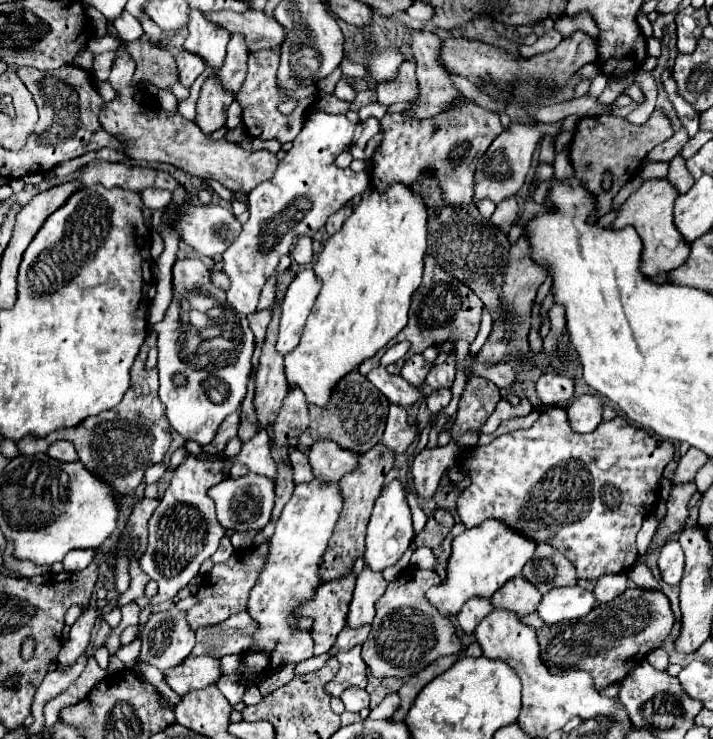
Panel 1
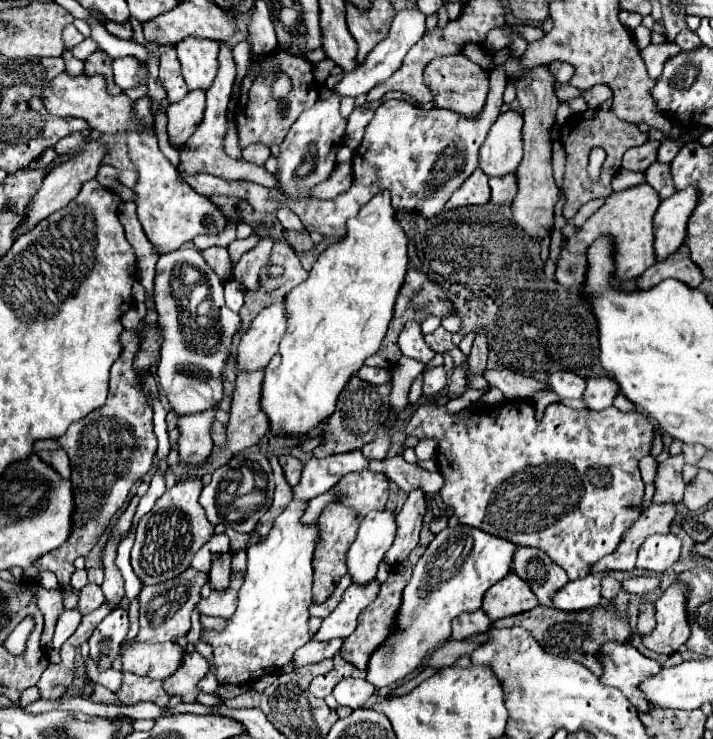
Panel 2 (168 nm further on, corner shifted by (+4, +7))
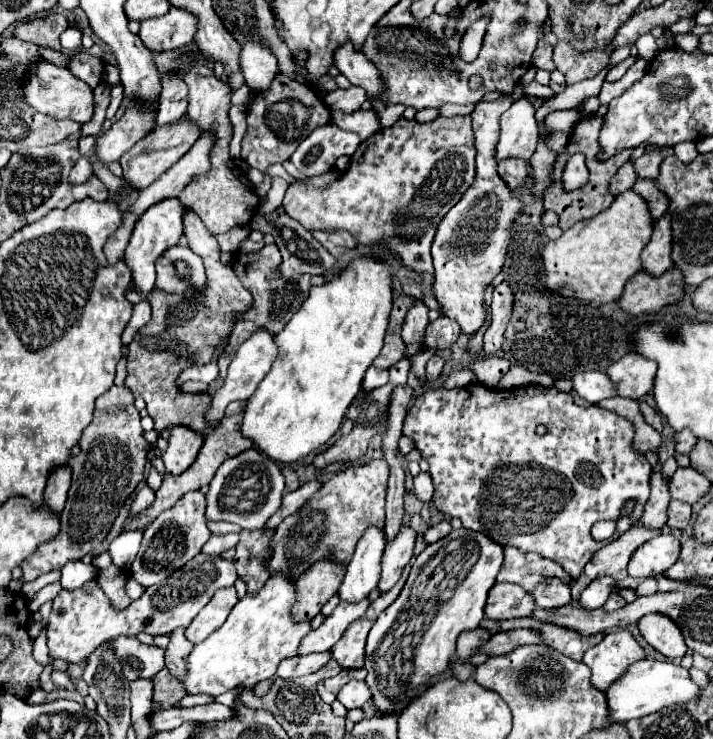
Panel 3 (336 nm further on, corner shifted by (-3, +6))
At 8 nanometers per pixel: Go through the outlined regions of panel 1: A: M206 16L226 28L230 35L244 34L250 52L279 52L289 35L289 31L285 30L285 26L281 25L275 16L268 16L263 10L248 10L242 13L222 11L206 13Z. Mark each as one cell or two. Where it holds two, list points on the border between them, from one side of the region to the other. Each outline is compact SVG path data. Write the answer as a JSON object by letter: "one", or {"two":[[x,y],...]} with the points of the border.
{"A":"one"}

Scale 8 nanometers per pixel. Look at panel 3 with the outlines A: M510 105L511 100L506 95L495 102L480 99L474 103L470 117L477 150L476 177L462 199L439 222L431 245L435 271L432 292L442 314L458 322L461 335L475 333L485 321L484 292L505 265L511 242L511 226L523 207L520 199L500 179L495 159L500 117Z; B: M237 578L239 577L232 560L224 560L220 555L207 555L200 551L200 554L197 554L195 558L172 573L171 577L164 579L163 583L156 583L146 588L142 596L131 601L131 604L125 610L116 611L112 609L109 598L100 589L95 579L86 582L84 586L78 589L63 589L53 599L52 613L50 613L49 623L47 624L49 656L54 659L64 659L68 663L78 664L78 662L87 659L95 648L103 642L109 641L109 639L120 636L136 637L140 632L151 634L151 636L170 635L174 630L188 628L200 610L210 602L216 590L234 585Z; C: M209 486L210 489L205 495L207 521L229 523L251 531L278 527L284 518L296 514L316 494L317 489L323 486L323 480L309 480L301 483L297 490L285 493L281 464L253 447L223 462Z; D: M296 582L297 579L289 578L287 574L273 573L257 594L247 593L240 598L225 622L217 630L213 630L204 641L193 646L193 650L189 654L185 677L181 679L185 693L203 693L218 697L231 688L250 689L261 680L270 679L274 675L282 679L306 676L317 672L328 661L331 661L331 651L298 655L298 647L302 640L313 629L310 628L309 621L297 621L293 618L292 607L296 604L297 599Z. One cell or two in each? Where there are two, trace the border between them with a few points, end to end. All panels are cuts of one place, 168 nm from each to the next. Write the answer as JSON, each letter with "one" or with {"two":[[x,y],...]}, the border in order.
{"A":"one","B":"one","C":{"two":[[285,493],[282,496],[279,507],[265,523],[265,527]]},"D":{"two":[[297,655],[291,655],[284,659],[277,666],[276,674]]}}

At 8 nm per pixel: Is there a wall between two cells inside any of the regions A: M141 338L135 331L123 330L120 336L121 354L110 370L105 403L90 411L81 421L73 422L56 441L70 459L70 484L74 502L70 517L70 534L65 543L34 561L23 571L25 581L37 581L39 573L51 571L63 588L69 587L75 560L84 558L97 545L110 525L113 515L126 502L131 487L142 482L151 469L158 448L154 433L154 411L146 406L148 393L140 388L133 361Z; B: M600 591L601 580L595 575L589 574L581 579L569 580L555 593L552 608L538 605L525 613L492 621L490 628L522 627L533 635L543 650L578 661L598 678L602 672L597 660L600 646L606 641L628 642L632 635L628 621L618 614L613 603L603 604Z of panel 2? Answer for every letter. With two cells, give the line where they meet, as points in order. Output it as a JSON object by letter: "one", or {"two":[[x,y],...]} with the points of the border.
{"A":"one","B":{"two":[[602,604],[599,603],[596,606],[576,611],[561,610],[553,607]]}}

